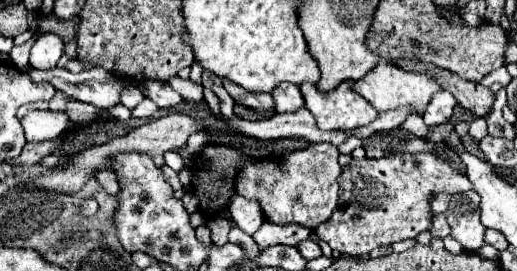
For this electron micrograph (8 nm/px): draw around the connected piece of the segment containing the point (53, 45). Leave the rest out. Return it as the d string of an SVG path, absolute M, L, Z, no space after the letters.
M43 33L31 47L31 67L33 69L53 69L63 55L63 41L55 33Z

